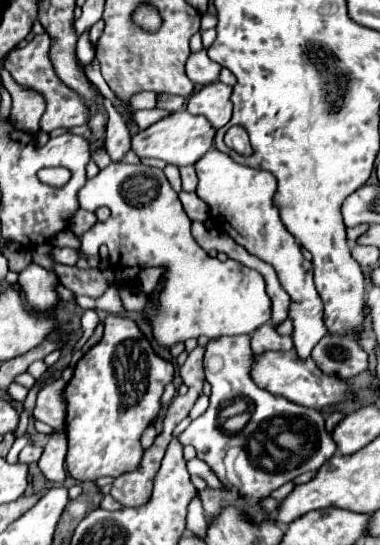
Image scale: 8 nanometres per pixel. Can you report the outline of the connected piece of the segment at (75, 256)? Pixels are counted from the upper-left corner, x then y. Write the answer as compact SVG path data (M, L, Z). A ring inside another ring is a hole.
M54 247L51 251L51 258L57 262L66 265L76 265L80 257L86 259L86 256L82 251L77 251L76 249L65 247L57 248Z

